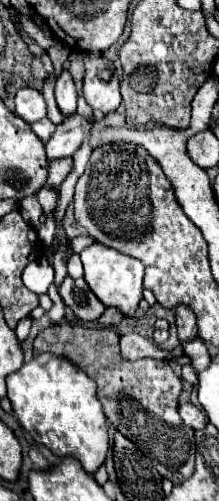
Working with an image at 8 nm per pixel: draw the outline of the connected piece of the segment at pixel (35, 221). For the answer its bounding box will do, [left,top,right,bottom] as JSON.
[20,195,43,229]

